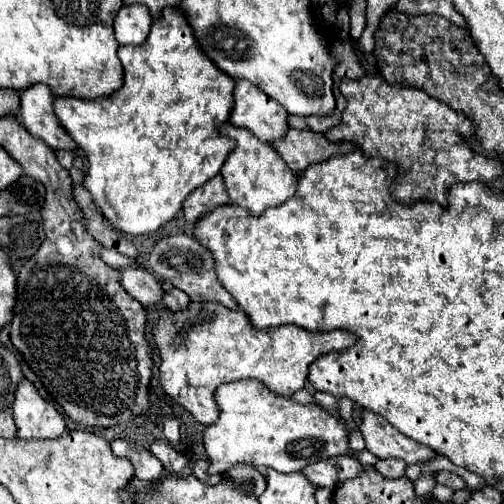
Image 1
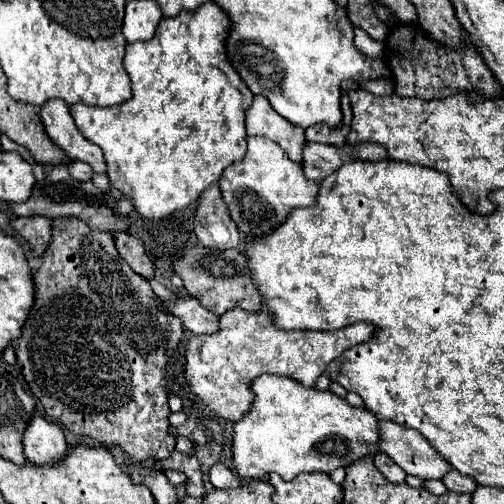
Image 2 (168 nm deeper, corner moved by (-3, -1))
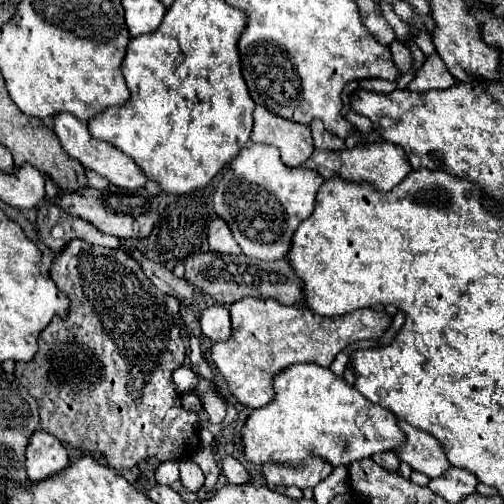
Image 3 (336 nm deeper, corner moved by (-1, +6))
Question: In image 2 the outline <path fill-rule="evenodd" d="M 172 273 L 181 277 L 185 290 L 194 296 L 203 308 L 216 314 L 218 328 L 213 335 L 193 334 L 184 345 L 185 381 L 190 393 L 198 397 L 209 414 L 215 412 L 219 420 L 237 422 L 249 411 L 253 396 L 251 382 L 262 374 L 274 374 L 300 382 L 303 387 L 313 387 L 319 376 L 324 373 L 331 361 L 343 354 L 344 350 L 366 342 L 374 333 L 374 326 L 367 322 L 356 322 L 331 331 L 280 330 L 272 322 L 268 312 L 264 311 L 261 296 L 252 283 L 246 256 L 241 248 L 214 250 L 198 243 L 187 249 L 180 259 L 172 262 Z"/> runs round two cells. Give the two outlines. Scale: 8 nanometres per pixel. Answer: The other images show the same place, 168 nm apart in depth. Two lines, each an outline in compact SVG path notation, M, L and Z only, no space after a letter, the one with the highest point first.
M198 243L187 249L180 259L173 261L171 269L172 273L181 277L190 296L194 296L203 308L217 317L233 308L251 313L263 309L261 296L252 283L246 256L242 254L241 248L214 250Z
M233 308L218 316L218 328L213 335L193 334L187 345L184 345L185 381L191 390L190 393L200 399L209 414L213 415L212 412L215 412L217 416L221 416L217 418L219 420L237 422L249 411L253 401L250 385L257 376L274 374L297 380L303 387L313 387L331 361L341 356L344 350L366 342L373 333L374 326L367 322L356 322L331 331L280 330L275 327L270 314L264 309L251 313Z

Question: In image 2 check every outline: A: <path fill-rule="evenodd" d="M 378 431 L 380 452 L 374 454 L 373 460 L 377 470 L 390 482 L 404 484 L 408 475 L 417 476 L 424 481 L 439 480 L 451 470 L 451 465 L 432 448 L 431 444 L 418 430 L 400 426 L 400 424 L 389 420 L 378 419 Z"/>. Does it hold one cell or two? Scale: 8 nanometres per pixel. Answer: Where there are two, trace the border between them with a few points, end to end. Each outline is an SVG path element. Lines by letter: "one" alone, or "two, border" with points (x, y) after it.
A: two, border (380, 452), (386, 453), (408, 474)

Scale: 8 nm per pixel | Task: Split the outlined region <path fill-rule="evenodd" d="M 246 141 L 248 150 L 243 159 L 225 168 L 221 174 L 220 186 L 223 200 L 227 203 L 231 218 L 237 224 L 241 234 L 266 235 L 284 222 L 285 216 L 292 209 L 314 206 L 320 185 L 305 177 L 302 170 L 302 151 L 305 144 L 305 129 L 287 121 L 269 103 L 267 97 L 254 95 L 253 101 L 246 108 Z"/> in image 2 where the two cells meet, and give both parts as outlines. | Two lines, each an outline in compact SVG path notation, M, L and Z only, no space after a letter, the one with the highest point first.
M254 95L246 108L245 117L248 136L263 136L279 145L293 162L302 161L305 129L295 126L275 112L267 97Z
M246 136L248 150L243 159L225 168L220 186L231 218L241 234L266 235L284 222L292 209L314 206L320 185L305 177L300 162L293 162L275 142L263 136Z

